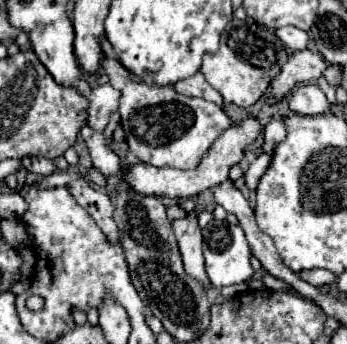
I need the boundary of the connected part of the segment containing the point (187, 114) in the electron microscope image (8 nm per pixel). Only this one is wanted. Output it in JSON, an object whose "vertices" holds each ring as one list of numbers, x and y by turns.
{"vertices":[[109,56,101,60,101,66,109,76,109,84,121,92,119,114,121,126,127,134,129,150,145,164,167,168,197,168,199,160,215,142,215,138,231,126,231,118,213,102,183,96,169,86,159,88,135,82,127,70]]}

